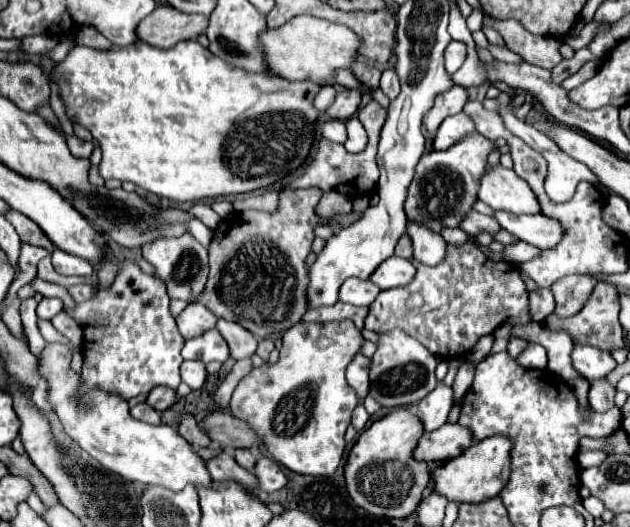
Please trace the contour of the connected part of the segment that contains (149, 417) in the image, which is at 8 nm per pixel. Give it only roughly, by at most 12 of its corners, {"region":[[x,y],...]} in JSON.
{"region":[[145,402],[131,408],[131,416],[147,422],[161,424],[159,412]]}

